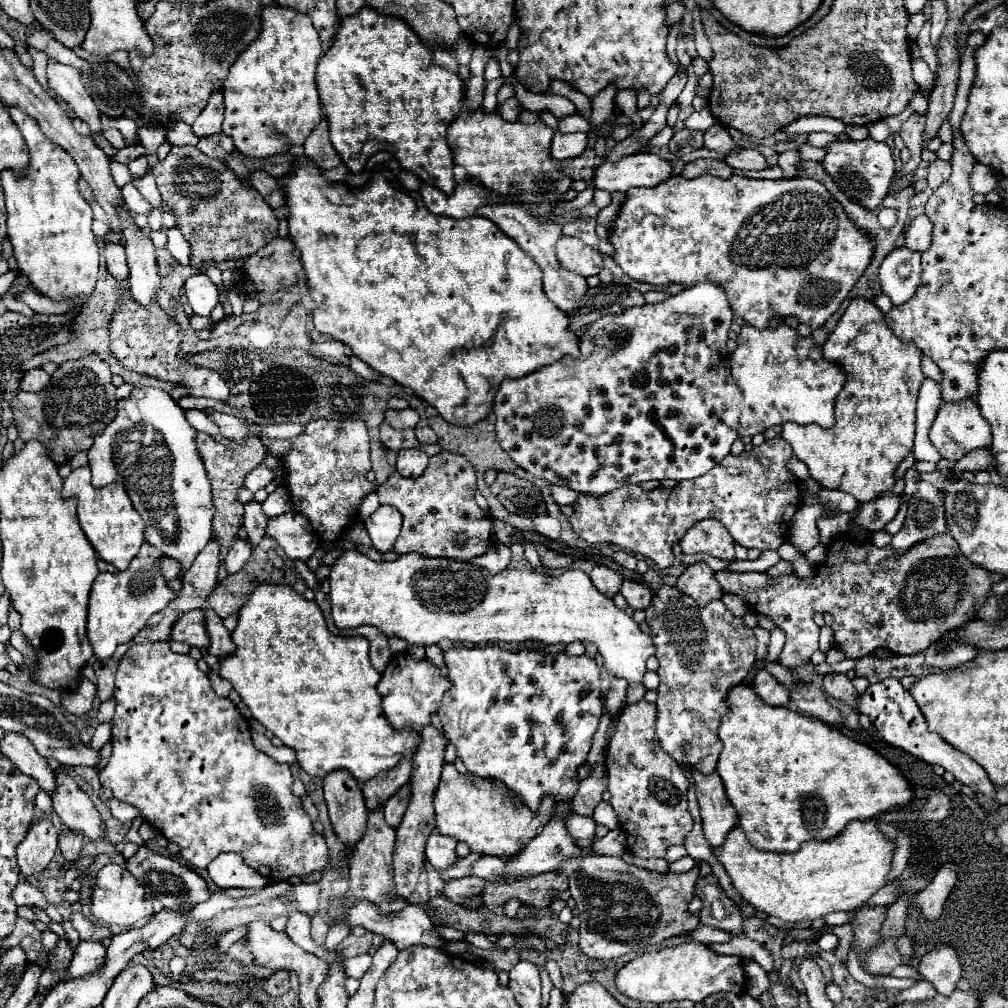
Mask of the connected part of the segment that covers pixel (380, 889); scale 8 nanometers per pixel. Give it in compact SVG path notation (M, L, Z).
M382 807L372 811L368 815L368 827L366 835L352 847L350 853L350 889L348 889L348 901L350 901L350 891L354 891L354 899L366 899L374 901L386 915L392 915L396 911L402 911L408 903L406 899L390 899L388 901L388 891L392 891L392 847L394 847L396 831L384 823Z

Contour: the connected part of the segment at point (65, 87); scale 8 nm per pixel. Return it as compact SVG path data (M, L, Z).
M48 59L46 73L48 73L48 87L54 89L56 95L74 109L76 117L86 121L92 133L102 133L100 131L100 111L82 83L82 71L70 65L62 65L54 59Z

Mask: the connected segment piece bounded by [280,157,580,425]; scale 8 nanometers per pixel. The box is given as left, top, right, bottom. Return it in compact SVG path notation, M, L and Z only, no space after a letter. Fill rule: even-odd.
M302 157L302 159L298 159L298 161L292 165L292 169L290 169L284 177L280 177L280 187L282 187L284 195L286 195L290 239L292 239L292 243L296 245L296 249L300 251L300 261L302 261L302 267L304 267L304 271L306 271L308 291L310 291L310 297L316 301L316 309L312 311L314 327L316 327L320 333L326 333L326 335L330 335L332 339L346 343L346 345L352 349L352 353L354 353L356 357L360 357L364 363L368 363L374 371L378 371L378 373L382 373L382 375L386 375L386 377L392 377L396 383L400 383L400 385L404 385L404 387L410 387L418 397L426 399L426 401L428 401L436 411L438 411L438 415L440 415L444 421L448 421L448 423L462 423L462 425L474 425L474 423L478 423L480 419L484 419L484 417L490 413L490 409L492 409L492 401L494 401L494 393L498 391L500 383L502 383L506 377L524 377L524 375L528 375L528 373L532 373L532 371L538 371L538 369L544 367L544 365L550 365L550 363L558 361L562 355L574 355L574 357L580 355L580 351L578 351L578 343L576 343L576 333L568 331L568 315L566 315L564 311L560 311L560 309L558 309L558 307L556 307L556 305L546 297L546 293L544 293L544 287L542 287L542 271L538 271L538 265L534 263L534 259L532 259L530 255L526 255L526 253L516 245L516 241L512 241L508 235L504 235L504 233L502 233L502 231L500 231L492 221L482 219L480 215L474 215L474 217L468 217L468 219L450 219L450 217L432 215L432 213L424 207L424 201L422 201L422 199L416 201L412 191L406 191L406 189L398 187L398 179L392 175L390 169L376 171L376 173L372 175L372 179L370 179L364 187L348 187L346 183L332 183L332 181L328 181L328 179L322 175L320 167L316 167L316 163L312 163L308 157ZM380 173L390 173L390 179L378 177ZM454 405L464 405L464 407L466 407L466 417L464 417L464 419L456 419L456 417L454 417Z

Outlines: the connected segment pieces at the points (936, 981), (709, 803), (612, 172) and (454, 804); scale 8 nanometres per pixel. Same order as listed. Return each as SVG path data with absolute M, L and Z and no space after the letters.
M944 943L922 957L918 973L922 975L922 979L930 981L940 995L950 995L956 989L958 979L962 977L960 957L956 957L952 945Z
M692 767L694 787L698 795L698 805L702 811L704 835L710 845L718 847L724 843L724 837L732 827L738 825L736 811L724 793L724 783L716 771L704 775L696 767Z
M634 153L618 159L616 163L604 159L592 175L594 189L628 191L630 187L654 187L666 181L672 173L668 161L656 153Z
M444 763L442 779L434 795L436 831L468 843L468 847L482 855L508 857L518 853L532 837L536 837L554 813L552 799L540 803L540 811L524 807L524 801L504 787L498 779L482 779L472 773L458 773L452 763Z

